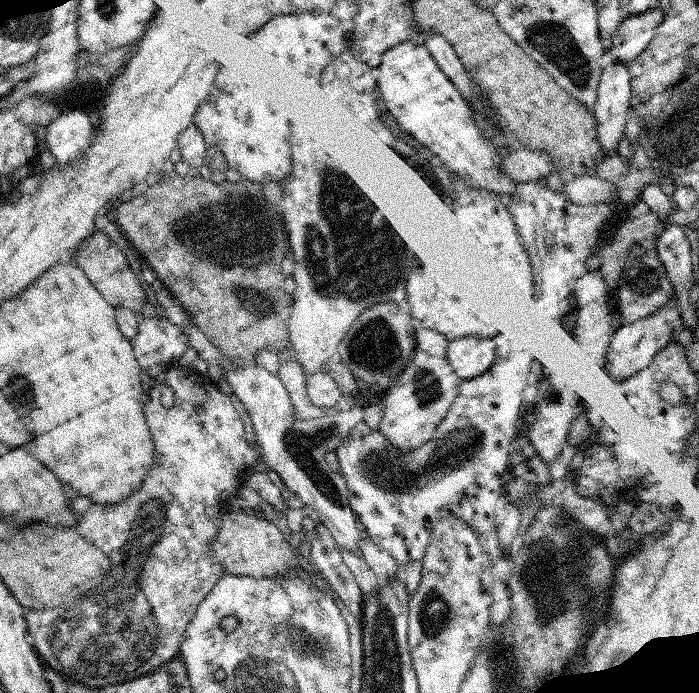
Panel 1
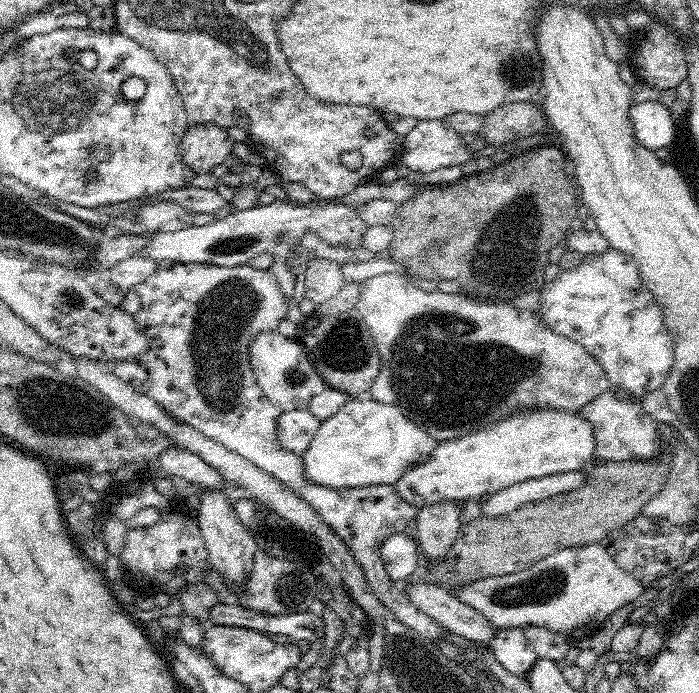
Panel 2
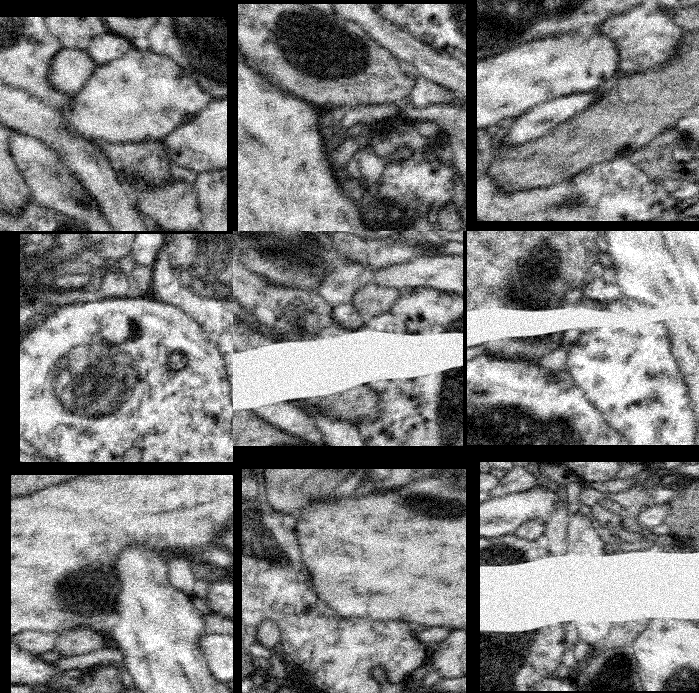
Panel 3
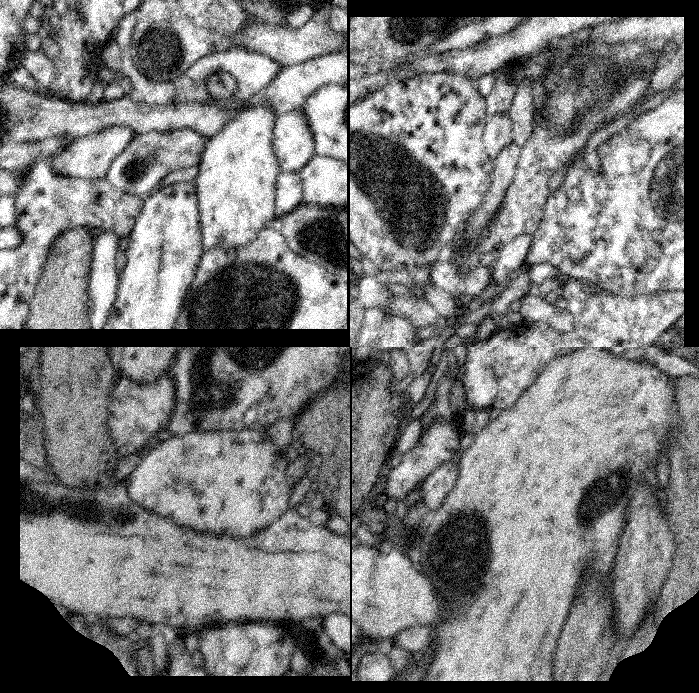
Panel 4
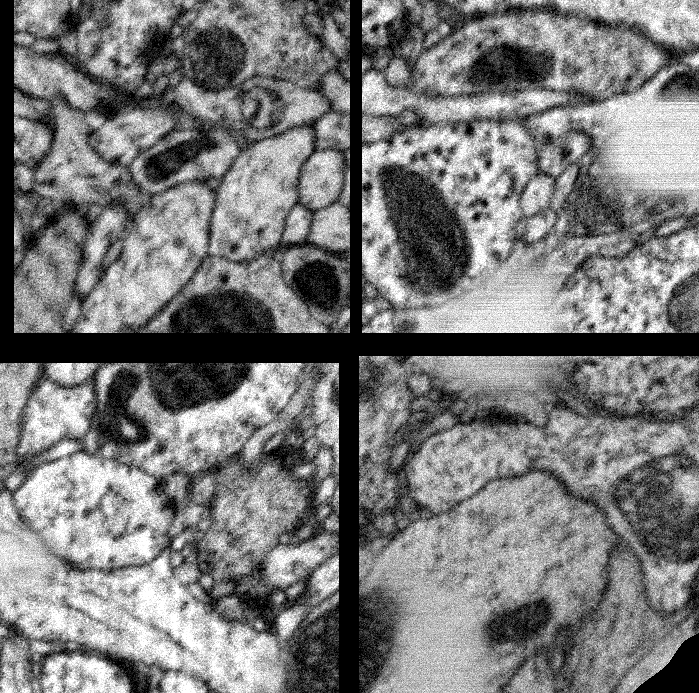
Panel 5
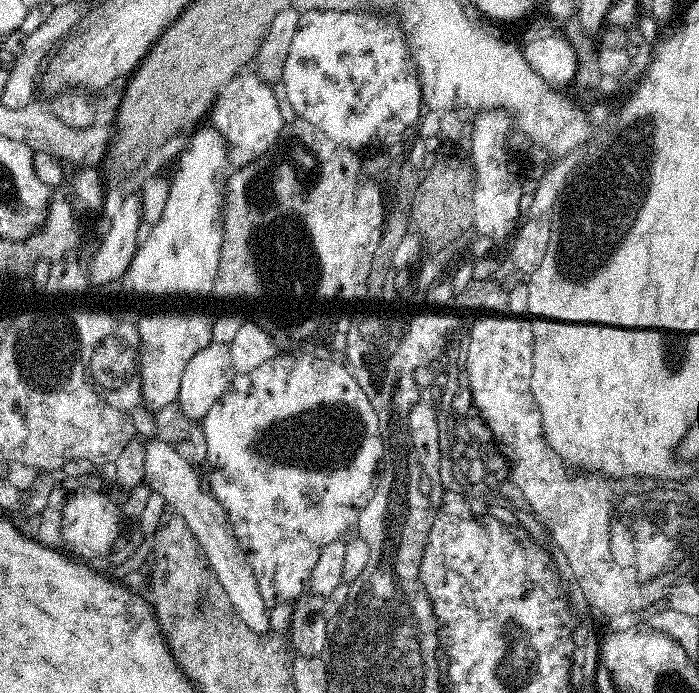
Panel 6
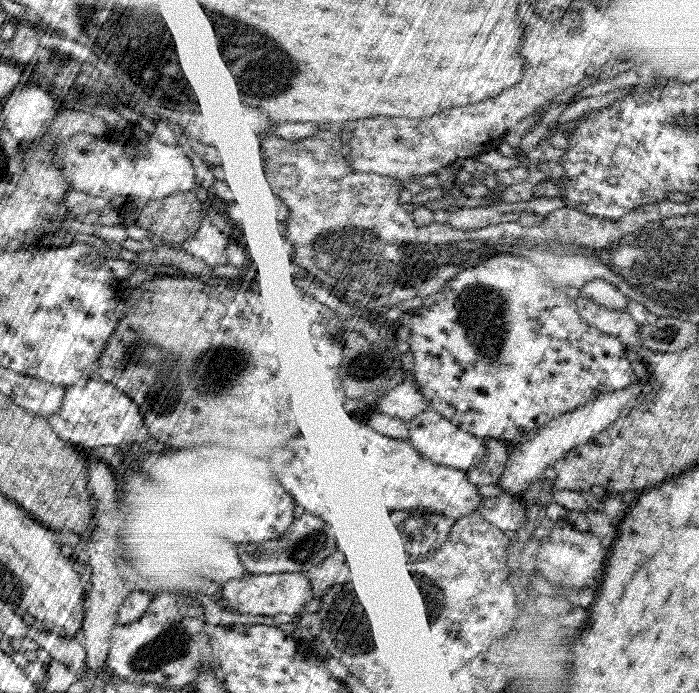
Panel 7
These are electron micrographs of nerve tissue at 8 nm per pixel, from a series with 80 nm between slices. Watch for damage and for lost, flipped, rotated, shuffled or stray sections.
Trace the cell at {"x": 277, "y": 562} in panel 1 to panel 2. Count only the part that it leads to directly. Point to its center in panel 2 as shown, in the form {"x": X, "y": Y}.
{"x": 204, "y": 146}

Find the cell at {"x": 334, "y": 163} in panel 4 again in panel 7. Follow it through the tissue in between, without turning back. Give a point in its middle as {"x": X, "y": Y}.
{"x": 405, "y": 403}

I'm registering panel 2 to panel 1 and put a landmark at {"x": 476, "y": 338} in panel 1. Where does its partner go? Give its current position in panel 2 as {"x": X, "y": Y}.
{"x": 317, "y": 442}

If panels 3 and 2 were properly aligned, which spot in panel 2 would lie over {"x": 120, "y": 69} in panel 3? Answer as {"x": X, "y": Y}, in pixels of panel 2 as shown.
{"x": 338, "y": 426}

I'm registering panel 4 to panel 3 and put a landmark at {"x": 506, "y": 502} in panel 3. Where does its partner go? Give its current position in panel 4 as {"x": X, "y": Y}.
{"x": 475, "y": 266}

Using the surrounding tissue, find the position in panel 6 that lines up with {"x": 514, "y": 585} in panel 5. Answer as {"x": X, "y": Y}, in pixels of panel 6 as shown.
{"x": 635, "y": 351}

